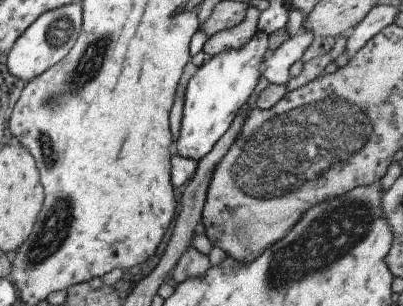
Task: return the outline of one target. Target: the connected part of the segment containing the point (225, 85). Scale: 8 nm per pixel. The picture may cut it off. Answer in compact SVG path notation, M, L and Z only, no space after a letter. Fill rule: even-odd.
M258 29L249 43L211 57L189 79L185 91L181 134L174 144L173 152L199 162L221 140L239 109L254 98L263 84L264 61L270 54L268 33L267 30Z

